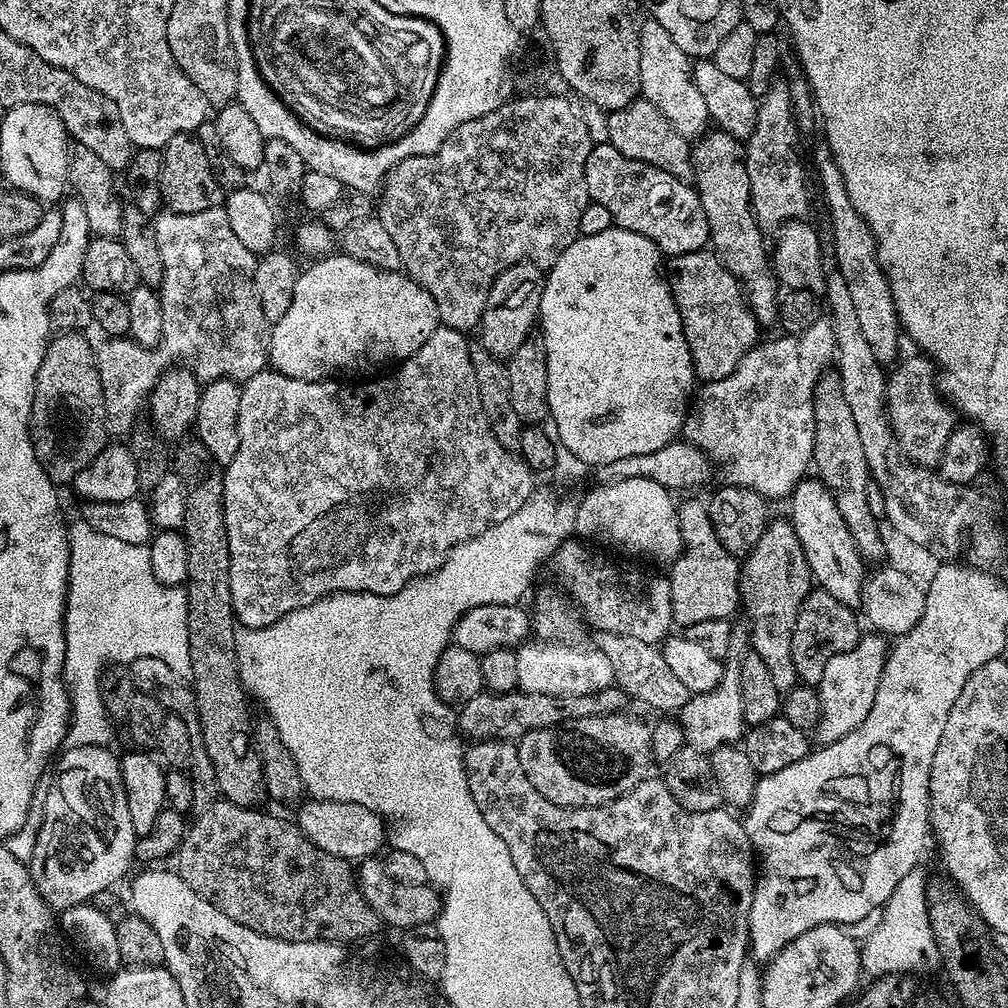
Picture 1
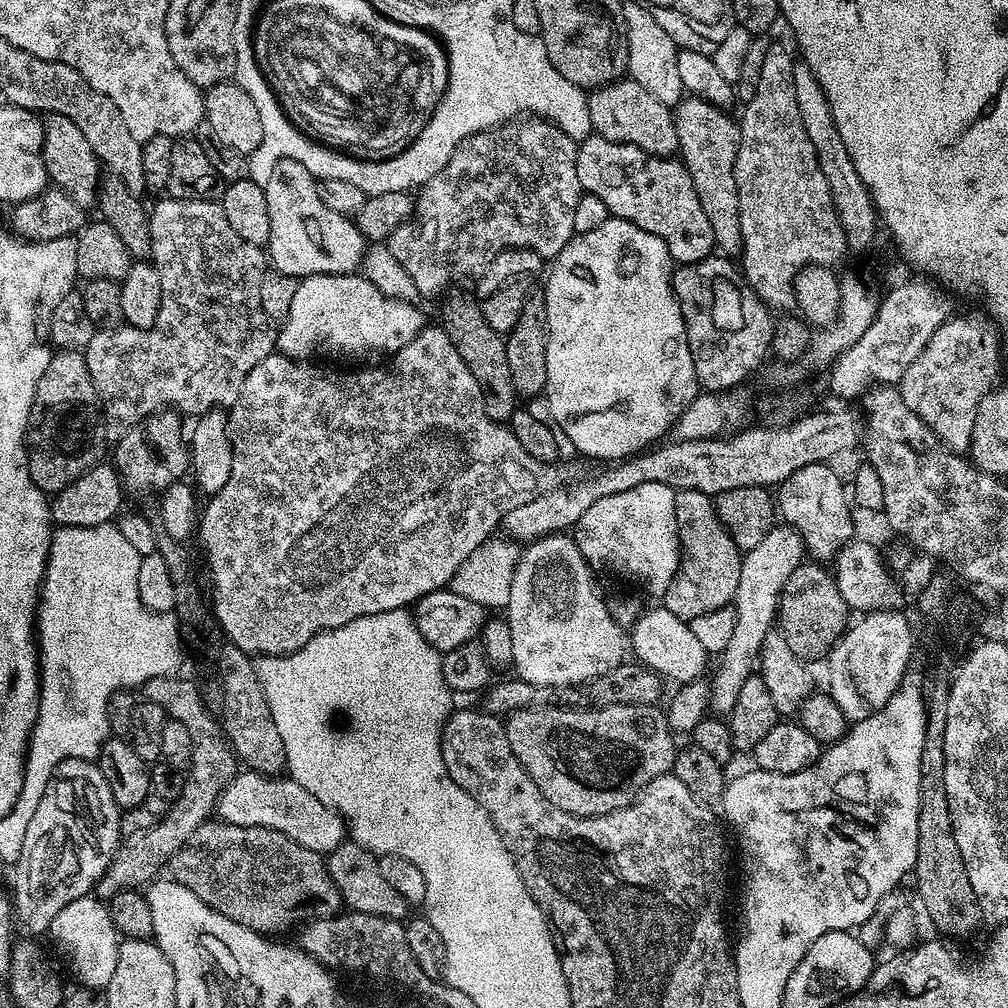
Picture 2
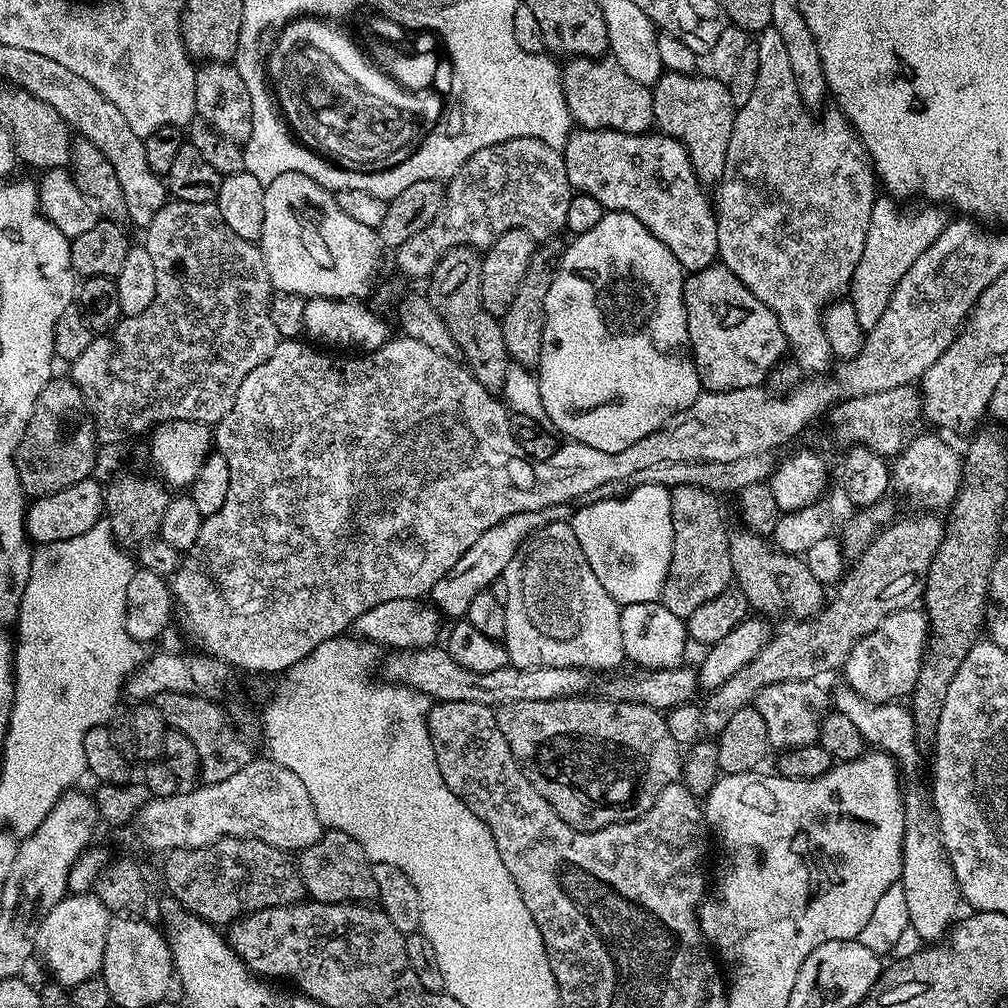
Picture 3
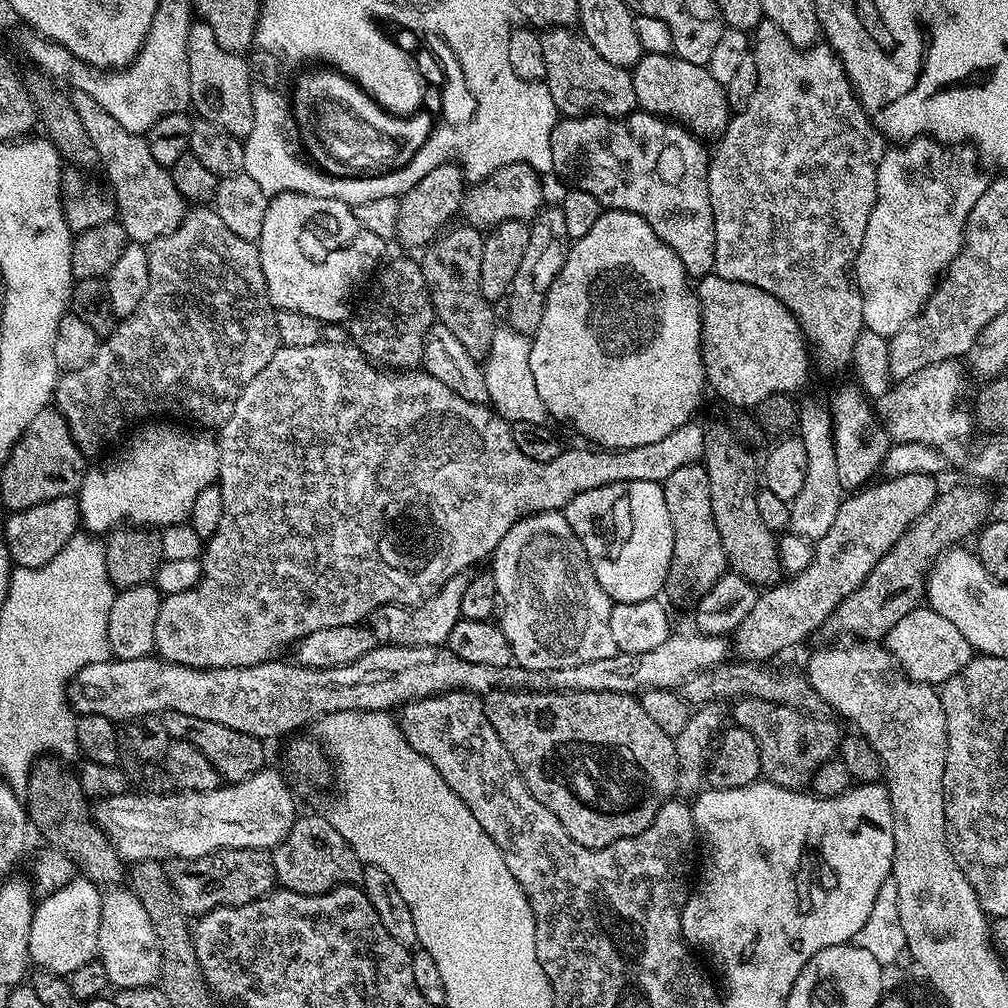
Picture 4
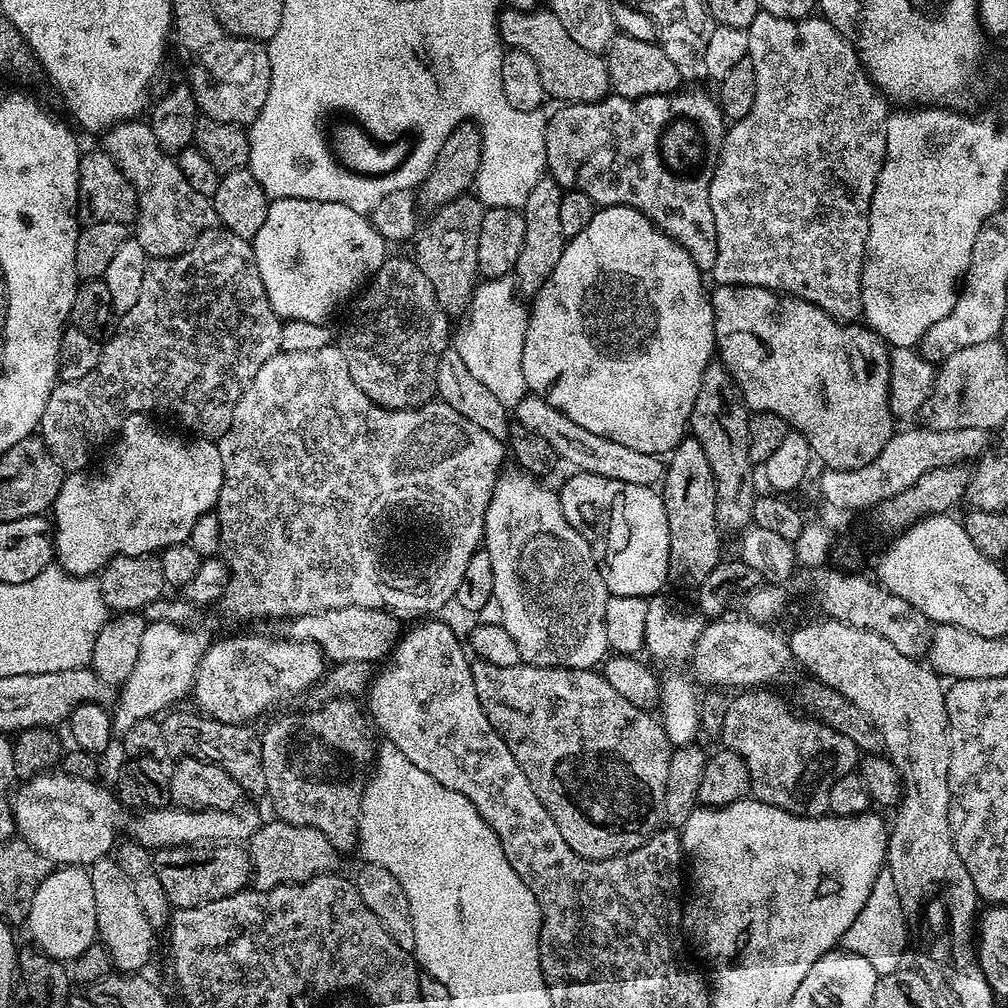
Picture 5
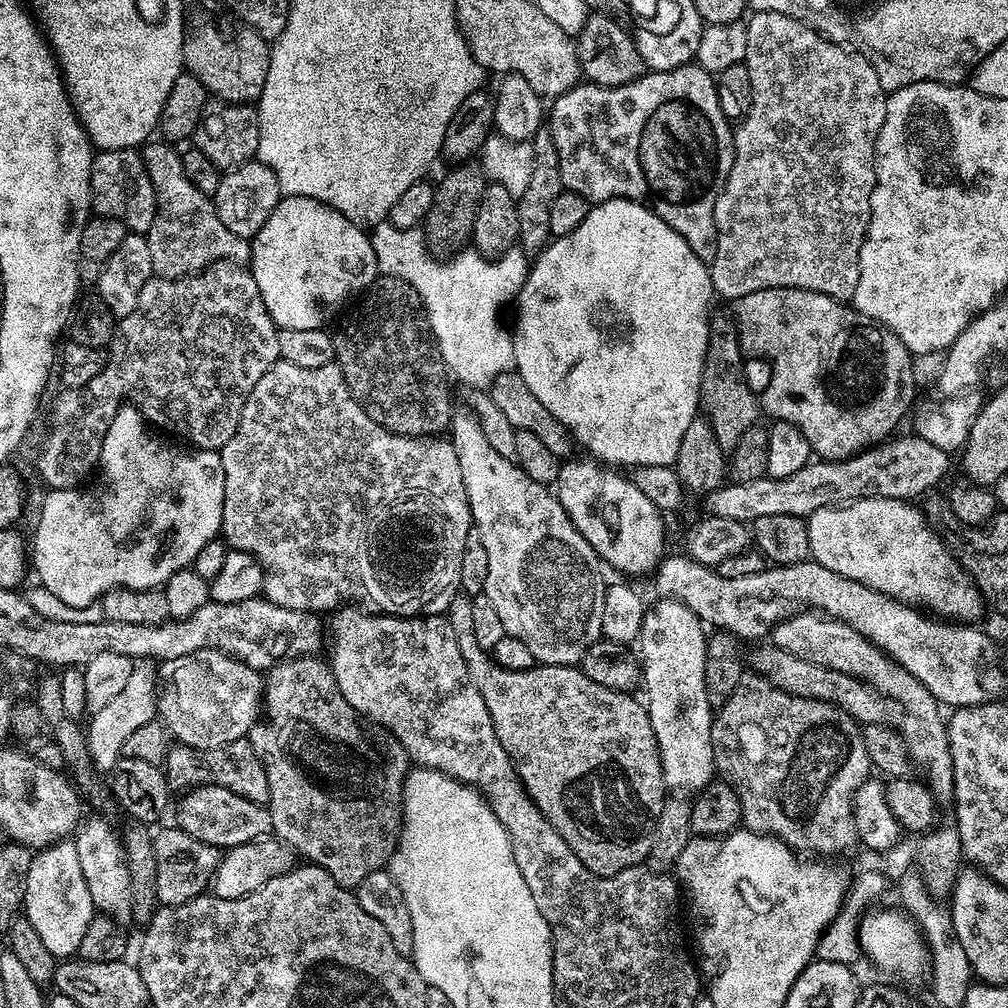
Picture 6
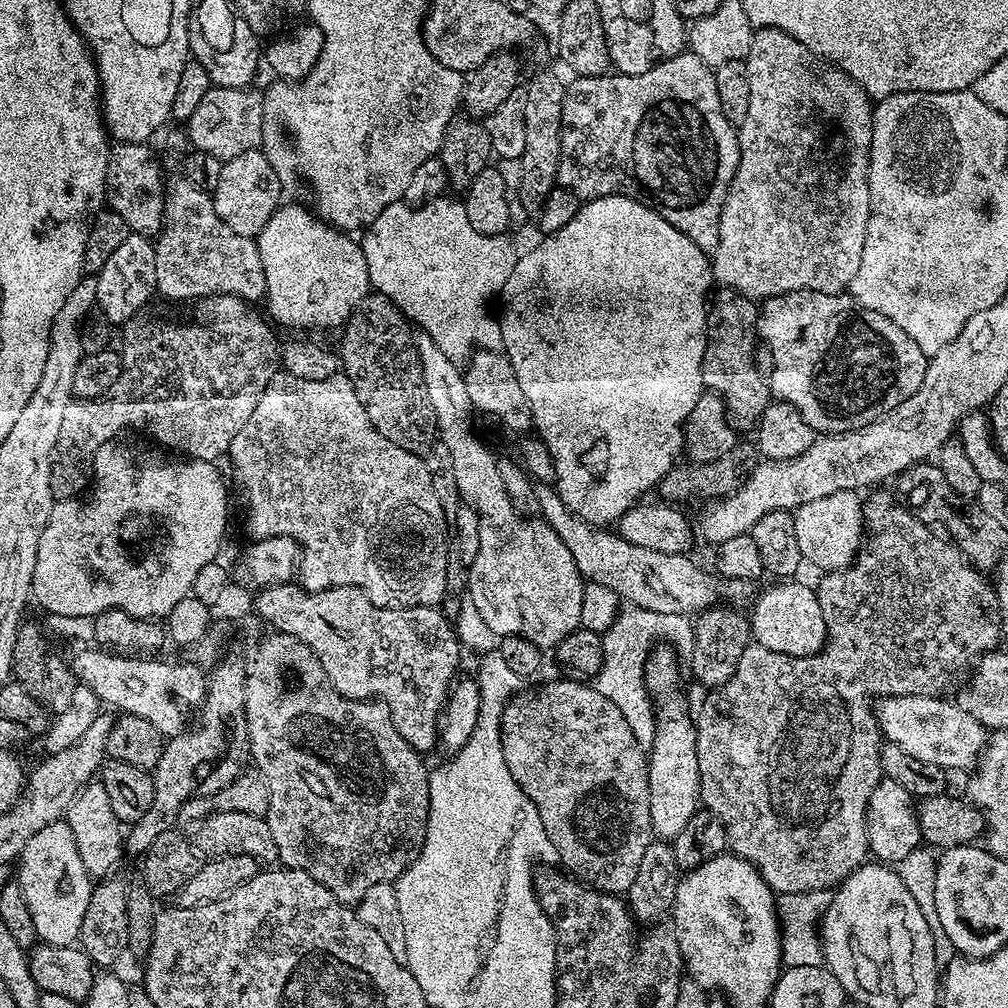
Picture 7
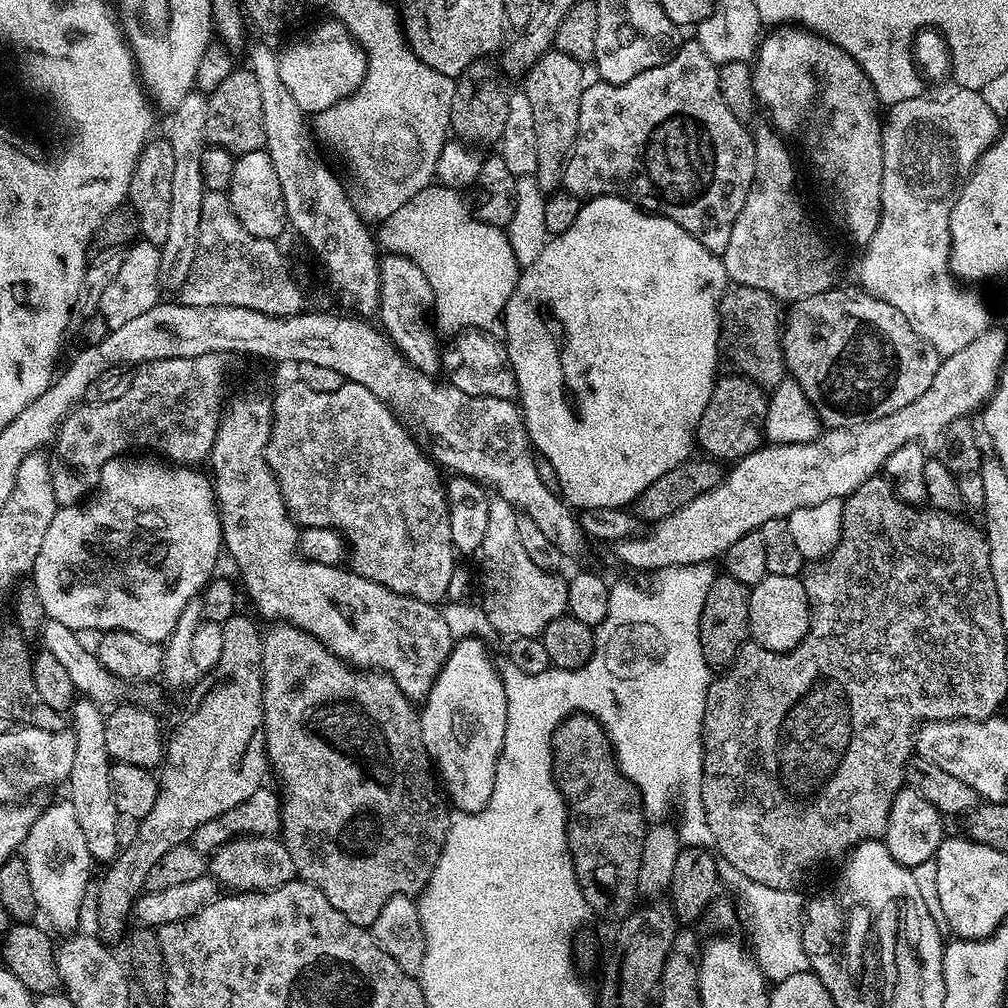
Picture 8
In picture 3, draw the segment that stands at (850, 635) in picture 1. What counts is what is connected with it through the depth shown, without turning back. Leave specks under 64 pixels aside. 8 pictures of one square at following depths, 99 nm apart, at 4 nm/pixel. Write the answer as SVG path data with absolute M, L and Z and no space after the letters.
M740 526L729 535L730 558L735 587L746 594L753 609L764 612L785 612L793 621L817 616L826 603L825 585L814 578L807 559L803 555L791 556L777 550L765 537L757 536Z

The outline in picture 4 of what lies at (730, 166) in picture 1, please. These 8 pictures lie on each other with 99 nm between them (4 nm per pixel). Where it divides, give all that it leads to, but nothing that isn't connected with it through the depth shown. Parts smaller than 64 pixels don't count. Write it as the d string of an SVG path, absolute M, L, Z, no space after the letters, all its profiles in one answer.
M644 54L631 69L631 73L639 111L655 112L658 116L675 120L677 124L684 125L693 136L703 138L705 141L709 140L708 142L715 141L726 130L730 119L730 109L724 93L724 85L719 84L708 73L705 65L686 62L681 56L675 54Z

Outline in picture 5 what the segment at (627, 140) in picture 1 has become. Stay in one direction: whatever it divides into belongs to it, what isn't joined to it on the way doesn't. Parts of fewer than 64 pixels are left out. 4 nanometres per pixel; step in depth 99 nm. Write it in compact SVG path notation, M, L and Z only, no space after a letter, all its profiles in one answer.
M505 7L498 16L498 35L501 41L505 45L521 48L526 54L530 54L530 58L534 58L538 66L538 78L542 78L545 97L552 99L553 96L554 99L560 100L556 102L564 104L589 104L595 100L603 100L610 92L607 63L597 53L582 50L582 46L578 46L578 42L574 42L574 38L566 34L566 26L558 22L558 18L551 10L540 11L520 12L517 8Z

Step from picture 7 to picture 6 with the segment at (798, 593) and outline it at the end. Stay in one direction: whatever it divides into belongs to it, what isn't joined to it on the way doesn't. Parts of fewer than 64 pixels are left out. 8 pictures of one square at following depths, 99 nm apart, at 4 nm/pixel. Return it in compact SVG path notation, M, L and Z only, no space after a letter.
M801 610L794 616L787 616L772 629L770 640L776 647L798 658L824 664L828 668L845 672L848 676L857 676L859 680L877 688L882 694L897 700L902 709L902 737L908 754L917 765L920 763L924 767L926 783L937 801L941 805L953 803L954 770L948 745L946 716L945 713L940 713L940 701L934 699L930 690L914 674L907 672L888 653L871 644L866 637L855 632L850 626L812 610Z

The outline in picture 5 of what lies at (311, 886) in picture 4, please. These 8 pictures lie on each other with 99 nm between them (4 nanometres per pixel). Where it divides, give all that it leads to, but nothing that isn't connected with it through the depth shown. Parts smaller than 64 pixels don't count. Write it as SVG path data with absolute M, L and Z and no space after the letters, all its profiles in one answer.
M279 818L261 823L260 829L247 841L246 853L252 863L251 887L257 892L277 888L279 884L301 884L315 876L333 871L338 853L320 830L310 826L294 826Z

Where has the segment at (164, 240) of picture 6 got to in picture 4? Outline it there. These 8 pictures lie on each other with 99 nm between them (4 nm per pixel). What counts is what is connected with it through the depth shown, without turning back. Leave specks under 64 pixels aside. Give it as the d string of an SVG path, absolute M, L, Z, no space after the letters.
M73 91L71 97L82 126L86 126L86 134L90 134L90 142L94 142L94 150L98 150L99 167L108 175L106 184L116 201L118 222L126 230L129 241L147 246L173 232L184 221L186 202L178 194L178 186L174 186L171 171L150 155L147 139L125 130L118 118L110 118L90 94Z

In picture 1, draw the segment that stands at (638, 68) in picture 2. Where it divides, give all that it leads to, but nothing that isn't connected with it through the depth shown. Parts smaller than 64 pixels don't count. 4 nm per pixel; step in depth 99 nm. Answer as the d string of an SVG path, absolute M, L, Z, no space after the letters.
M645 19L645 24L639 25L640 34L640 96L649 100L666 116L671 126L674 126L678 133L685 137L689 142L695 142L709 131L710 121L708 119L708 111L706 110L706 102L702 98L701 91L694 84L692 77L693 61L679 46L674 42L674 38L670 38L670 34L666 34L666 30L657 20Z

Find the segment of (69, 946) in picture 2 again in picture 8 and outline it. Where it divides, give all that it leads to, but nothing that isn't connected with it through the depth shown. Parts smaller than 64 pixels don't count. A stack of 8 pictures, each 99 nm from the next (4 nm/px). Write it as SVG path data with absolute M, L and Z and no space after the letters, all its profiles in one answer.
M67 802L52 804L41 811L39 818L30 826L30 834L26 834L22 855L26 862L26 870L30 870L30 887L34 890L34 902L41 913L48 915L48 920L60 934L68 934L80 920L80 903L84 895L89 895L88 879L92 876L94 861L90 850L86 850L86 838L78 827L78 817L74 814L74 806Z

